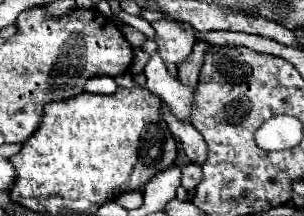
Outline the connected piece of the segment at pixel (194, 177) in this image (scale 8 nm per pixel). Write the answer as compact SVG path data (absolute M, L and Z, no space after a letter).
M187 164L187 166L181 166L181 186L185 190L193 190L201 180L201 166L199 164Z

